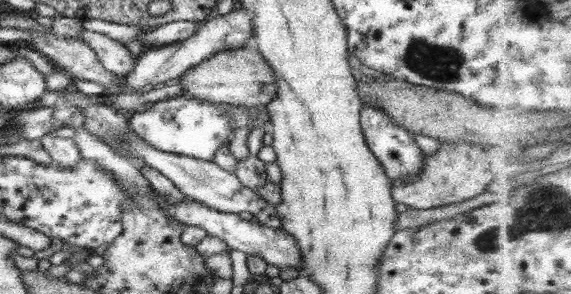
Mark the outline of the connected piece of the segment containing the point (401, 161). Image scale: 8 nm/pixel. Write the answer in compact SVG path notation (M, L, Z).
M372 105L363 106L360 124L369 150L376 155L390 180L403 178L403 182L405 182L418 175L424 166L426 155L421 152L418 144L415 144L413 135L409 131L392 121L387 113Z

